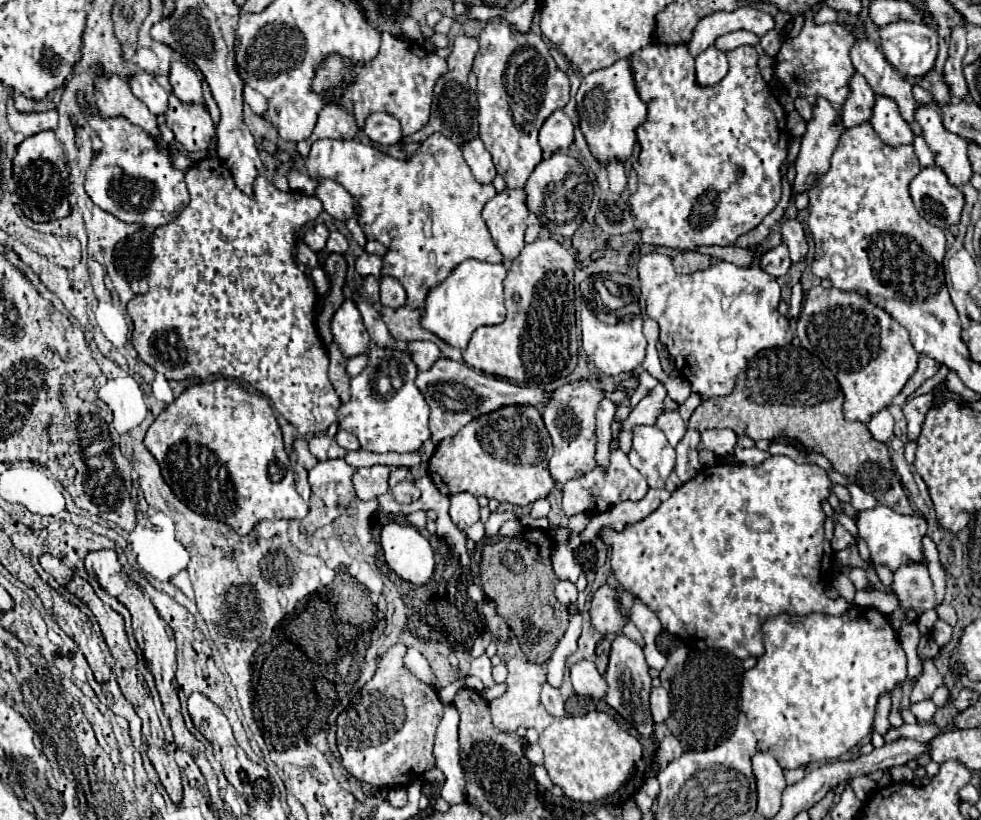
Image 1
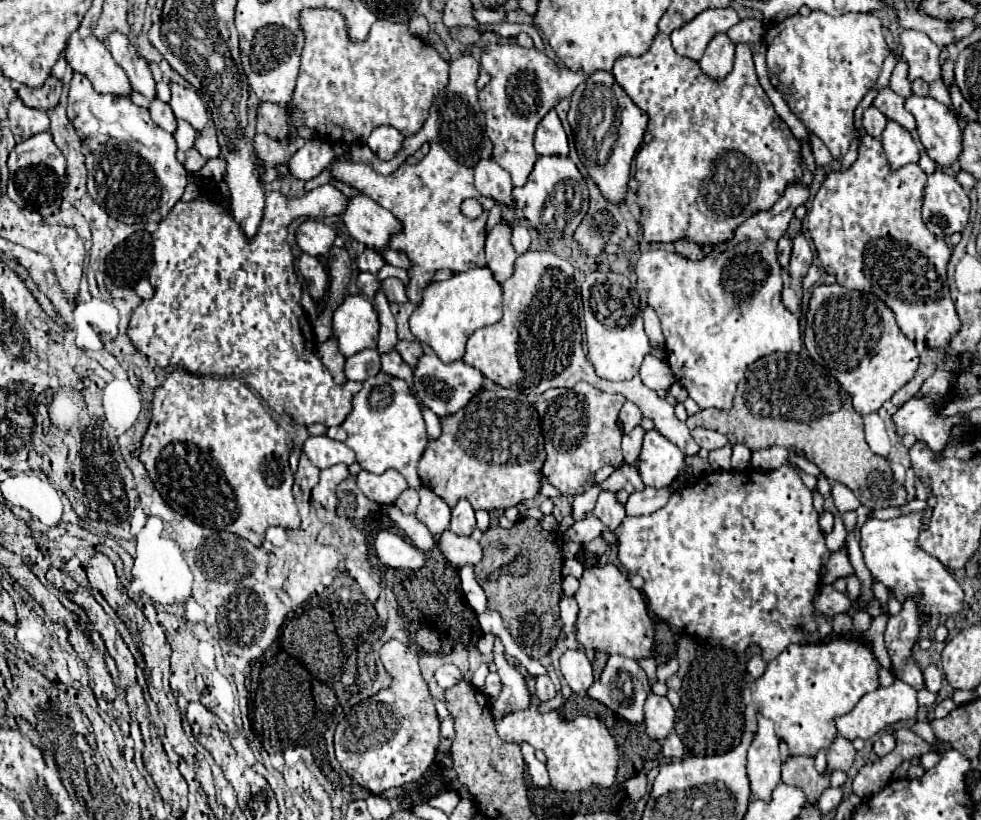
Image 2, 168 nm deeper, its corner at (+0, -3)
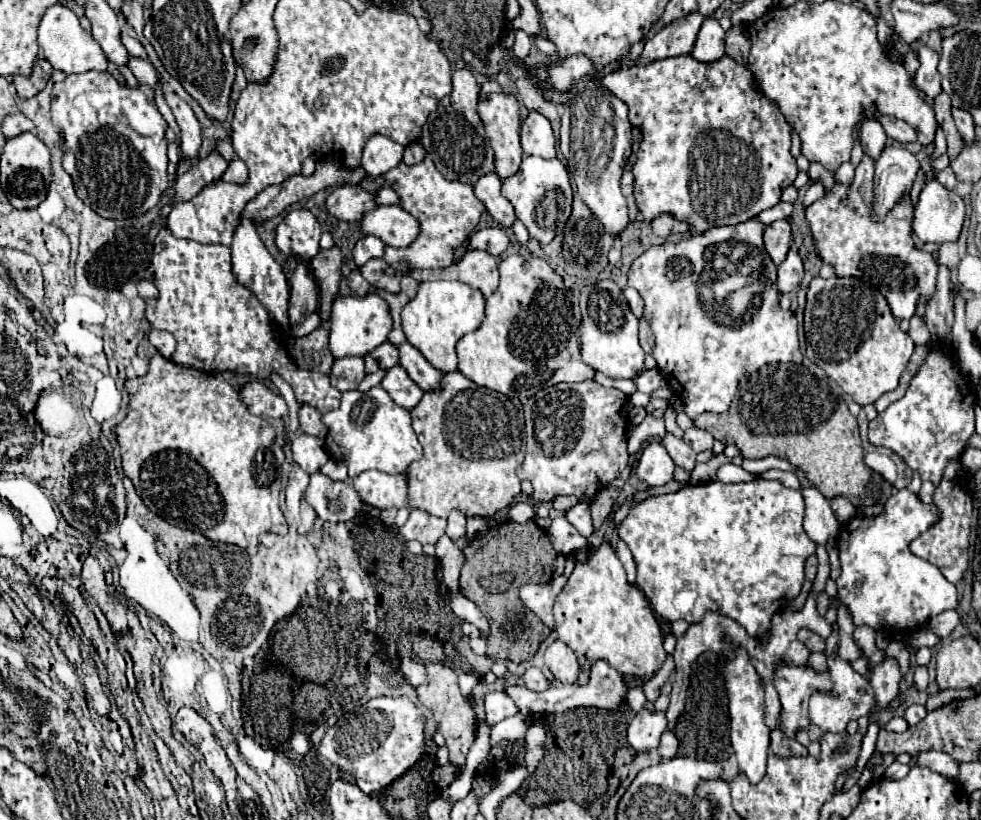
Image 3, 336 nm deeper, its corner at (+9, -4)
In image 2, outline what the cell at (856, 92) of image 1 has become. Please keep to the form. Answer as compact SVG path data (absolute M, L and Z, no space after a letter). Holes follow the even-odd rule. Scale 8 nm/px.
M872 104L872 106L868 106L868 108L864 110L862 124L864 124L864 130L866 130L868 134L872 134L874 138L880 140L880 134L882 134L882 130L884 130L884 126L886 126L886 116L880 114L880 110L876 110L876 106Z

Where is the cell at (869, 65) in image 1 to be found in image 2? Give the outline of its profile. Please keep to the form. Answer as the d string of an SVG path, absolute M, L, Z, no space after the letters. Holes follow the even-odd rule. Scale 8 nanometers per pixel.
M890 86L880 88L878 94L876 94L876 98L874 98L874 106L882 114L886 114L886 118L896 120L906 130L914 130L916 128L916 120L914 120L914 116L910 112L906 112L904 102L906 102L906 98L898 96Z

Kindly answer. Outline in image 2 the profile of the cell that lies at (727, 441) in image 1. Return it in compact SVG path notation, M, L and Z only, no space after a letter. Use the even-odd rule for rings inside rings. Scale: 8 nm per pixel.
M694 428L690 434L696 440L696 444L700 448L706 448L708 452L728 446L728 438L724 438L724 434L714 432L714 430L708 430L708 428Z

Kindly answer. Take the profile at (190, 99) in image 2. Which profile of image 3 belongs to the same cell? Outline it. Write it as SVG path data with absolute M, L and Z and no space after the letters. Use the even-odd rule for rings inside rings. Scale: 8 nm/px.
M167 93L165 97L181 129L181 159L195 159L201 149L201 125L193 109L177 93Z

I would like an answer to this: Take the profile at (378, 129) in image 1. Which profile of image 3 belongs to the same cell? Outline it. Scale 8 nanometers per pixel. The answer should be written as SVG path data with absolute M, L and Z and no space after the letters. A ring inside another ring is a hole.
M373 135L363 149L361 167L367 171L369 177L379 177L395 169L401 163L401 159L403 159L403 145L391 141L389 137Z

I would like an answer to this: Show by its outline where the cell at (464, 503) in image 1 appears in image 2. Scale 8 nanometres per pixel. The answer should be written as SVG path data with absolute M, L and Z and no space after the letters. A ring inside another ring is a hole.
M460 500L452 508L452 522L450 530L458 536L470 536L472 530L476 528L476 518L474 518L474 508L468 500Z

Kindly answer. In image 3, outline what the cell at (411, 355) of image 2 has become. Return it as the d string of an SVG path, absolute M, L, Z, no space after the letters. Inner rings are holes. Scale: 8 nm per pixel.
M385 341L385 343L379 345L379 347L375 347L369 355L371 355L371 357L379 363L379 367L383 367L383 369L387 369L387 367L395 367L395 365L399 363L397 347L395 347L393 343L389 343L389 341Z

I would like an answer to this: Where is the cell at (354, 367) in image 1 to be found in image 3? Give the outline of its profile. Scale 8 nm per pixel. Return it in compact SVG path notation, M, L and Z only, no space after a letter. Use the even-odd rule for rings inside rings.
M341 357L335 359L331 369L331 385L339 391L353 391L365 377L363 357Z

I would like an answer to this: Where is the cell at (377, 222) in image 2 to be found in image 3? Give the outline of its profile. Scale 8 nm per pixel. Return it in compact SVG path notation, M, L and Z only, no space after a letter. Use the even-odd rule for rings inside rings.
M399 205L377 207L363 215L361 231L379 237L387 245L407 247L415 241L415 235L419 235L419 221Z

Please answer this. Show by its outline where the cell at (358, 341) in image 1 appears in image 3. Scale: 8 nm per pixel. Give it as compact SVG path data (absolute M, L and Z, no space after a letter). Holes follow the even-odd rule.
M367 293L365 297L357 295L337 297L333 303L333 327L329 333L329 349L337 359L353 355L363 357L381 343L385 343L391 329L393 329L393 319L389 313L389 305L379 293Z

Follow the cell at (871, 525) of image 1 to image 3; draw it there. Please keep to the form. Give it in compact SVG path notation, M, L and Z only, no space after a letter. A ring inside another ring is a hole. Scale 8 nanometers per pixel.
M909 489L895 491L891 501L885 503L885 509L881 515L865 517L857 515L843 523L841 533L837 537L837 549L839 549L839 561L841 561L841 575L837 577L837 591L839 601L851 611L853 625L869 625L875 631L893 631L893 633L907 633L917 631L927 625L927 621L947 609L957 607L957 589L953 583L949 583L943 573L915 557L909 551L909 543L919 537L923 531L927 531L931 525L939 521L939 509L935 503L923 503L917 493Z

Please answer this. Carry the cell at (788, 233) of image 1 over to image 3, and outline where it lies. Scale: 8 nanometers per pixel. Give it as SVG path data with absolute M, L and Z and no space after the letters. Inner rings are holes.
M791 249L787 259L779 265L779 279L777 279L779 291L781 293L795 291L799 287L801 279L803 279L803 261L801 261L799 253L795 249Z

